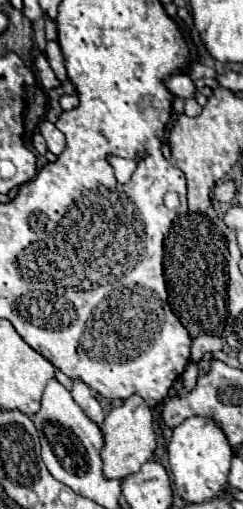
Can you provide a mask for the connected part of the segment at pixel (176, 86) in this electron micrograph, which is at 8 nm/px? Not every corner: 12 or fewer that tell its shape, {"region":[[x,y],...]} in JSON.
{"region":[[177,74],[164,85],[181,98],[194,98],[194,81]]}

